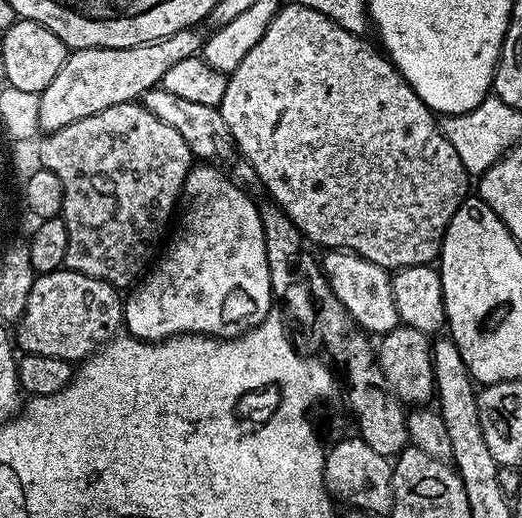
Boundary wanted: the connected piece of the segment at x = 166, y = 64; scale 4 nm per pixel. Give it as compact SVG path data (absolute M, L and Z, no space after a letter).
M197 27L184 29L162 41L130 49L72 50L63 67L59 67L59 75L55 75L39 95L40 132L48 135L112 105L141 99L149 89L160 86L163 75L167 75L171 66L200 54L203 33L199 30Z

